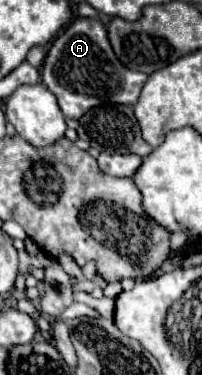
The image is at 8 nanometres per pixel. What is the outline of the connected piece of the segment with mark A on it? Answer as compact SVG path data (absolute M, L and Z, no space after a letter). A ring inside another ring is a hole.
M75 18L51 44L47 58L41 68L41 82L55 94L61 112L67 118L81 118L89 108L111 102L111 104L135 104L139 98L139 92L147 80L147 74L143 72L133 72L127 70L113 54L109 40L107 40L107 30L97 18Z

